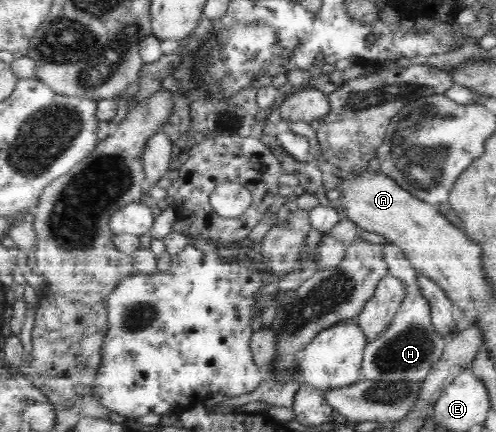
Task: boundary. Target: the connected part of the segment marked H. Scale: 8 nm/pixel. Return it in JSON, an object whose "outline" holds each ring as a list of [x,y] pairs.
{"outline":[[[389,241],[386,244],[383,246],[383,253],[389,273],[397,275],[402,282],[406,283],[407,294],[397,314],[391,320],[391,324],[387,326],[387,330],[375,340],[365,344],[361,377],[380,382],[411,380],[422,383],[427,378],[431,366],[440,359],[447,342],[433,326],[429,301],[421,295],[419,283],[415,279],[416,270],[406,258],[405,252],[401,247]]]}

